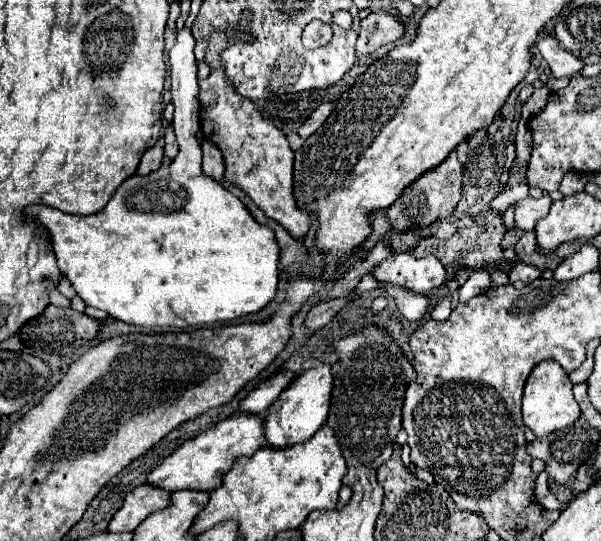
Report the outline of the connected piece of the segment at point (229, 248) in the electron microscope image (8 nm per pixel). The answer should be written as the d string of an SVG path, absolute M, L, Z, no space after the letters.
M182 28L176 32L176 44L170 48L168 52L168 58L170 58L170 76L172 76L172 104L174 104L174 120L172 120L172 126L174 126L174 132L180 142L180 152L178 156L172 160L170 166L162 166L146 176L140 176L140 174L134 174L130 178L126 178L122 182L122 186L118 186L118 190L112 194L110 202L104 206L104 210L100 210L98 214L90 214L90 216L78 216L78 214L66 214L62 210L56 210L52 206L40 206L40 204L32 204L28 206L24 212L26 212L26 218L34 218L36 224L42 224L46 226L48 234L50 234L50 242L52 242L52 248L54 248L54 254L56 254L56 260L58 260L58 268L60 272L70 280L72 288L76 290L76 294L84 300L86 306L92 306L92 308L98 308L98 310L104 310L108 312L112 318L120 320L120 322L126 322L126 324L134 324L134 326L146 326L146 328L154 328L154 326L160 326L160 328L196 328L200 324L214 324L214 322L228 322L228 320L234 320L234 318L240 318L244 314L250 314L250 312L260 312L276 294L276 286L278 286L278 260L280 260L280 248L276 244L276 238L274 238L274 232L268 228L268 226L262 226L258 224L250 212L246 210L246 206L232 194L228 192L222 184L214 182L210 176L206 176L202 172L202 160L200 160L200 146L198 146L198 140L196 140L196 132L198 132L198 110L200 110L200 104L198 104L198 78L196 78L196 58L194 58L194 36L190 32L190 28Z

